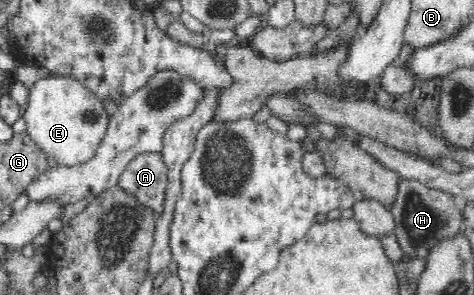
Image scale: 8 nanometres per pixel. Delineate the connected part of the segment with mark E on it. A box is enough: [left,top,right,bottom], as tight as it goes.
[24,72,109,165]

